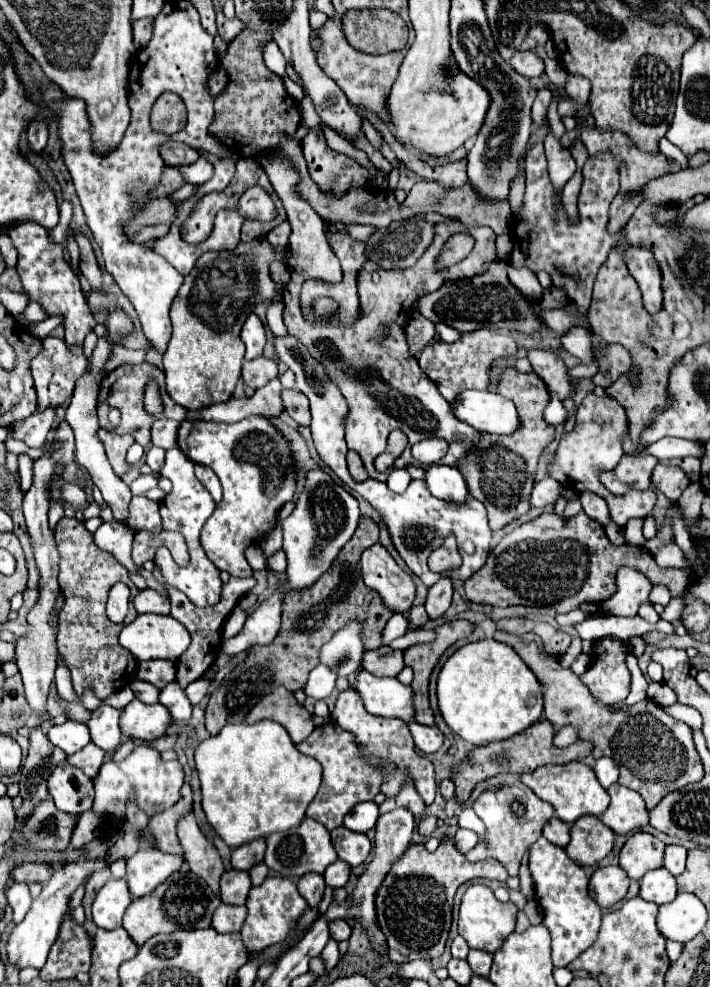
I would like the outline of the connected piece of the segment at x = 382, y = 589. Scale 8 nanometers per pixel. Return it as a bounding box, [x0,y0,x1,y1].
[361,542,415,612]

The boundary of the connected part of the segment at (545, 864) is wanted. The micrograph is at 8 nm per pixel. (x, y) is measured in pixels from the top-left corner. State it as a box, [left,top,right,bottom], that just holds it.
[529,836,601,968]

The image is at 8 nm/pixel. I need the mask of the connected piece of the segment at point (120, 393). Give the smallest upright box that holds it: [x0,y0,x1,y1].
[103,362,167,446]

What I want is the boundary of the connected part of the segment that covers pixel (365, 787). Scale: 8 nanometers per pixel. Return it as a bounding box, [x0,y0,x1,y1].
[297,722,393,830]

